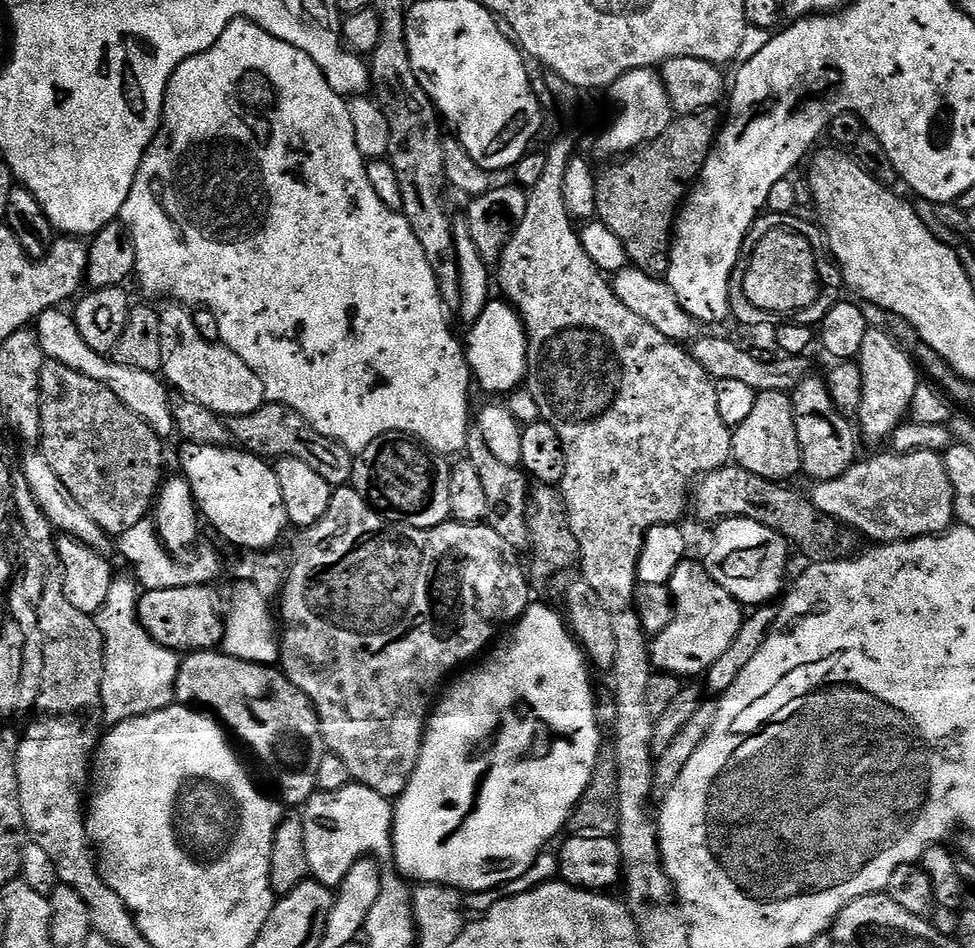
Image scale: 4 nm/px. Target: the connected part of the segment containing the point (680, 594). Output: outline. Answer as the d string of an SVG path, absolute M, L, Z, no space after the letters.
M685 558L669 578L666 587L672 594L674 605L670 624L650 640L653 669L681 678L703 677L708 668L726 654L745 617L742 605L725 588L718 586L714 578L710 578L707 567L701 561L699 564L692 559Z

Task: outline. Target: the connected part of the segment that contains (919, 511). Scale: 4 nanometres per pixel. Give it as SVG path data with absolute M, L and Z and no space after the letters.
M936 450L887 455L861 459L848 468L846 474L813 483L812 505L823 516L834 518L861 537L869 536L877 545L919 536L939 536L953 527L956 520L954 490L946 474L943 455Z

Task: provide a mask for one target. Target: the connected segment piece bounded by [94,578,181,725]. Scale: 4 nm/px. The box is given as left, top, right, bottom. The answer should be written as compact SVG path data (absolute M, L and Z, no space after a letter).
M120 578L113 579L110 586L110 598L106 598L106 602L102 606L102 610L96 613L94 619L97 624L102 626L104 634L104 677L102 678L102 702L104 703L104 719L109 725L121 724L123 720L129 720L135 716L145 716L151 712L157 712L163 708L173 707L176 699L176 678L178 670L180 669L181 657L175 652L171 652L169 648L162 647L158 642L154 642L150 638L150 634L146 634L146 630L139 625L138 618L138 602L140 601L141 589L136 588L136 584L132 580L120 580Z

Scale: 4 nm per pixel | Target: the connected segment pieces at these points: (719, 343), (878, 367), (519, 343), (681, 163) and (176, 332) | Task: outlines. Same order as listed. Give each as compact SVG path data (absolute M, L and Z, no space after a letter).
M701 334L691 341L690 351L698 362L698 366L702 366L702 370L706 370L706 374L711 376L713 380L735 378L736 381L743 382L745 386L750 386L758 394L761 392L786 392L790 394L810 375L807 355L781 355L772 362L761 362L753 357L747 347L739 348L734 341L727 340L724 336Z
M875 326L869 327L866 338L862 341L858 363L862 370L862 406L858 413L859 431L863 439L865 436L868 440L887 441L892 431L905 423L909 415L914 390L918 383L917 365L891 336L887 336Z
M489 299L480 317L469 328L472 329L466 339L466 355L475 383L488 392L508 394L519 389L528 371L528 337L524 335L524 323L516 309L503 299Z
M704 108L689 116L676 116L671 126L662 135L644 144L635 152L617 159L609 168L599 169L596 176L596 216L623 242L628 251L629 261L635 267L660 278L668 271L670 241L674 235L674 225L678 209L683 205L691 187L700 176L706 158L712 153L716 137L722 127L722 116L716 108Z
M175 302L167 306L169 308L159 309L160 336L164 347L163 379L175 391L177 388L181 397L202 402L202 406L225 418L254 414L254 410L261 408L266 402L262 378L224 344L206 342L202 334L198 334L192 312L187 307Z

